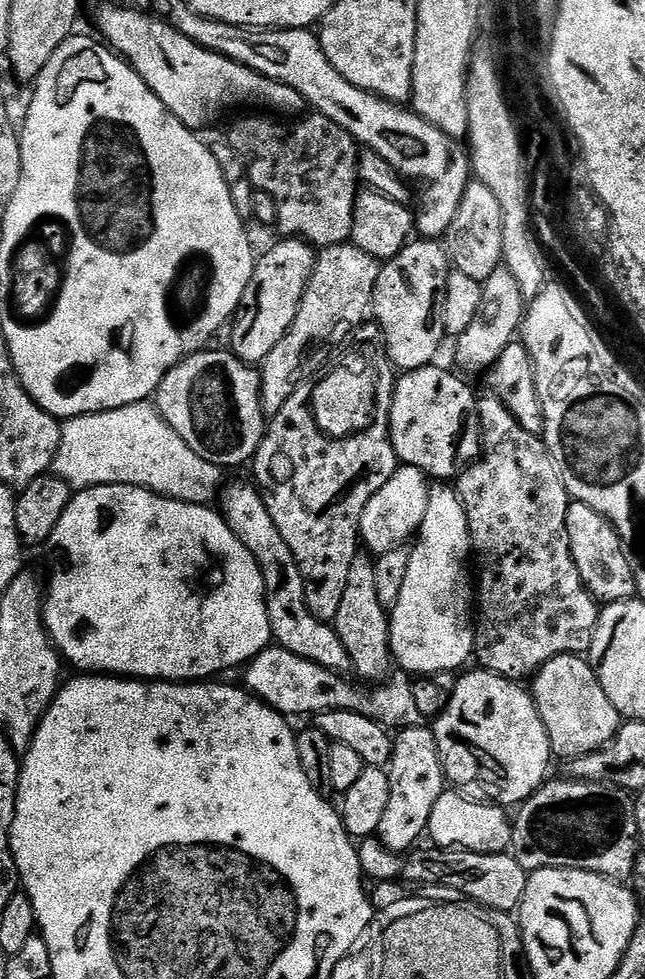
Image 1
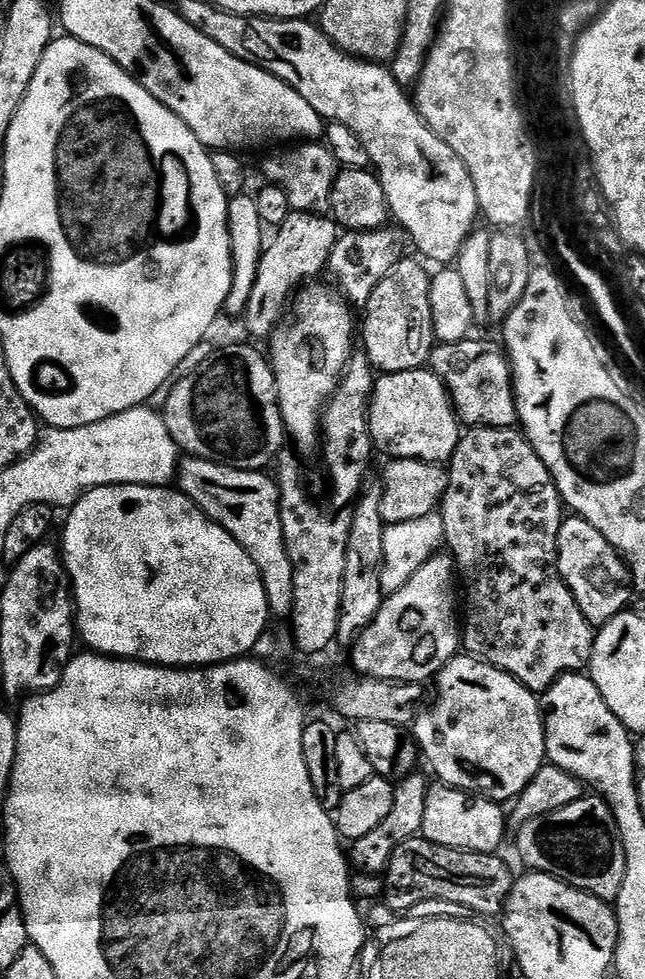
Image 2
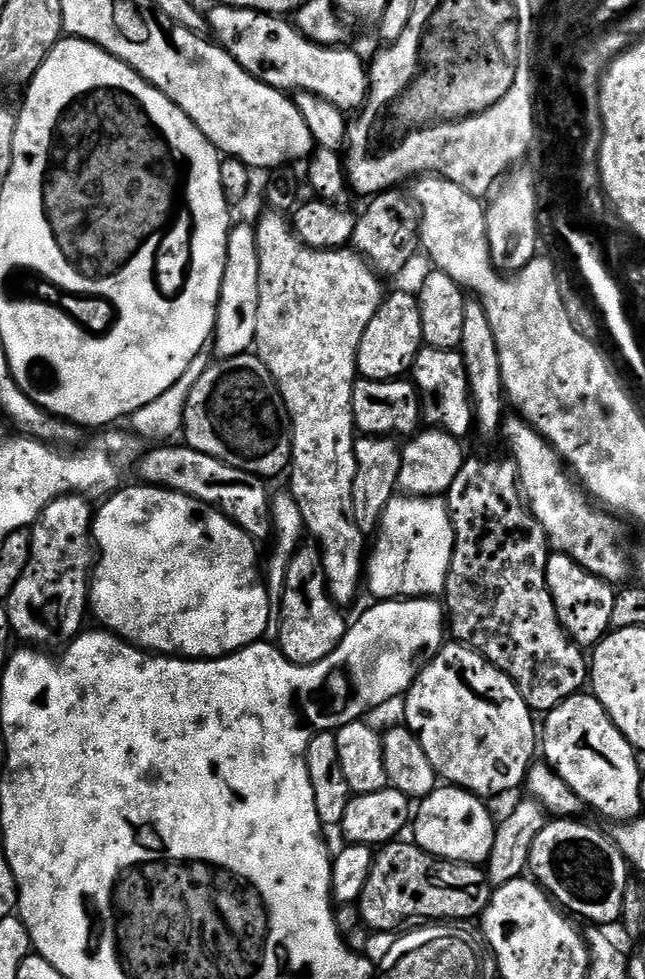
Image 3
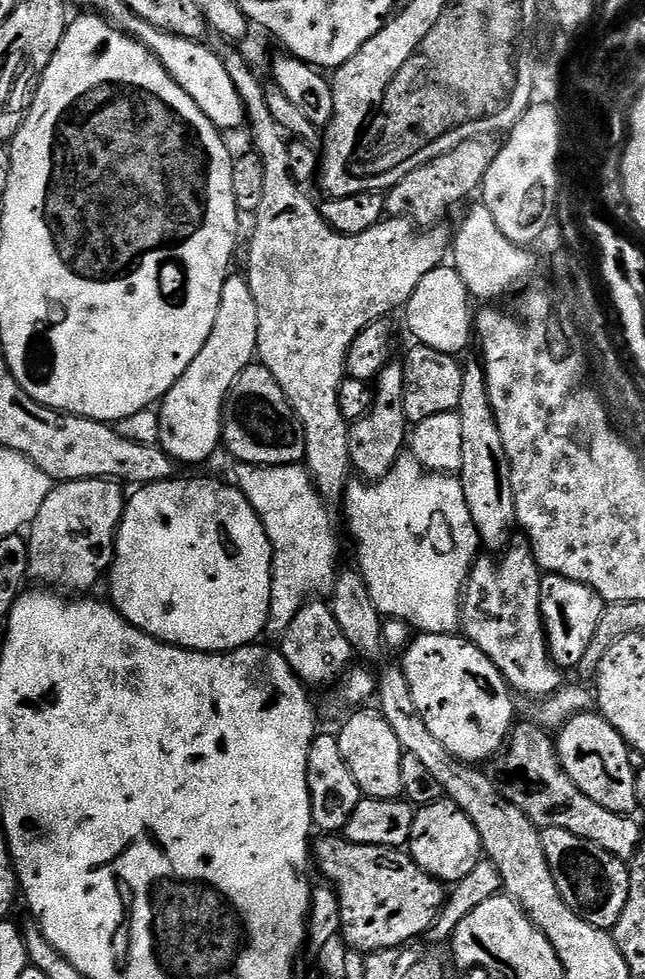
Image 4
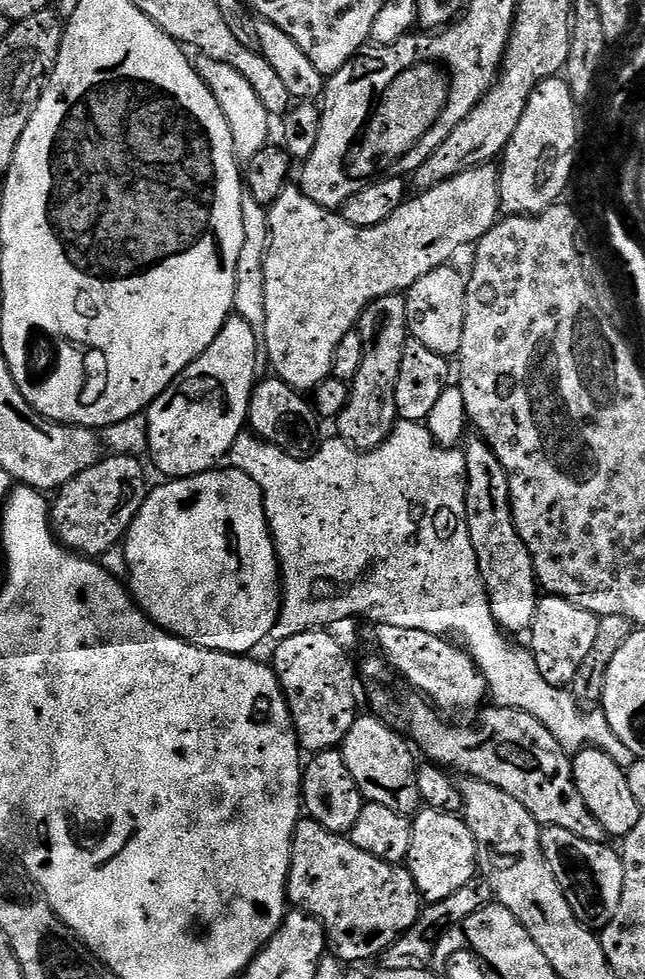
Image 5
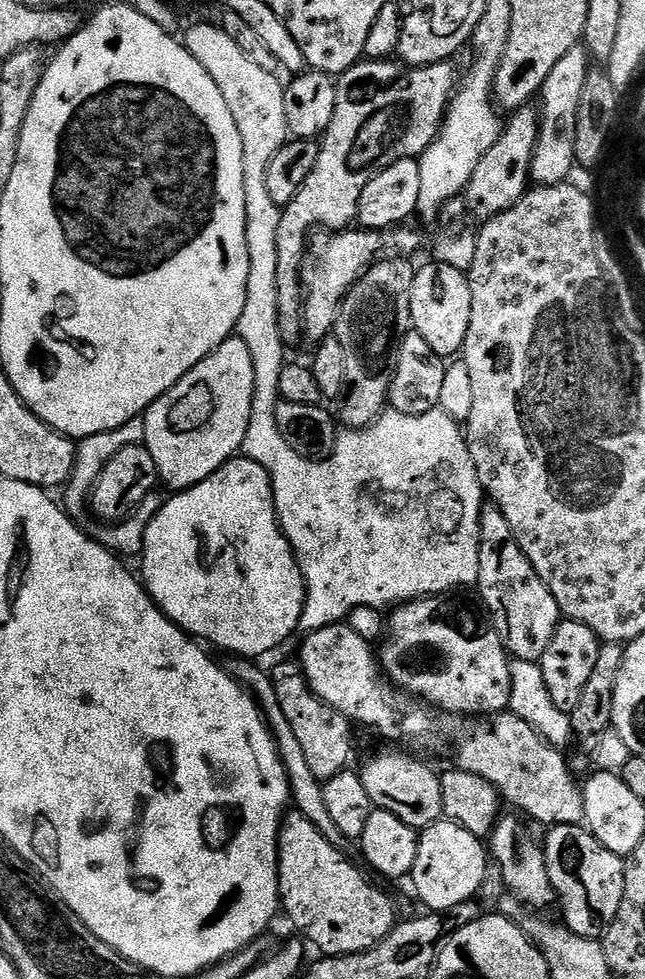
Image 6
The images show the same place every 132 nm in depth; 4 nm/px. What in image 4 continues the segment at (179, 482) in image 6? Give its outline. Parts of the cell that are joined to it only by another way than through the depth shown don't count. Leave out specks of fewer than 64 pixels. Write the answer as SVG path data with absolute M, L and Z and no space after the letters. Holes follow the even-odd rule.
M229 275L222 286L222 302L218 302L218 318L214 318L214 330L206 338L206 346L198 350L198 358L186 366L182 378L163 400L159 401L160 447L173 461L184 464L200 464L208 460L222 444L224 403L234 378L257 359L258 306L254 294L250 294L247 275Z

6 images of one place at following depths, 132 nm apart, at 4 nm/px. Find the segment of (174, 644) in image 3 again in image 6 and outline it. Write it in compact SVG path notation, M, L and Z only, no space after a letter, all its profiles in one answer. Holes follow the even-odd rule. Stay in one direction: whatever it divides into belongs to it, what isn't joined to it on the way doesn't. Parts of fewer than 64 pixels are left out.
M240 454L233 459L226 461L226 463L224 463L224 465L222 465L217 470L217 472L215 472L210 478L206 478L198 486L188 488L185 492L178 492L169 495L169 497L170 498L168 501L163 501L163 503L160 504L158 514L150 522L150 526L146 530L146 534L144 535L144 551L142 553L142 561L144 560L144 576L142 575L142 583L144 587L148 589L148 594L151 596L152 601L155 602L158 607L160 607L160 611L163 612L164 615L172 621L172 623L176 624L179 628L182 629L182 631L187 632L189 636L195 638L197 641L205 642L204 640L209 640L210 643L217 644L218 647L225 648L226 651L232 652L228 654L235 654L240 658L260 658L256 656L264 656L267 654L267 652L274 651L275 648L279 646L279 644L284 644L288 639L291 638L292 635L297 635L298 629L300 627L300 619L302 618L302 610L304 609L304 579L300 573L300 567L296 561L296 556L292 552L290 542L285 538L284 532L280 529L279 522L276 521L274 490L272 489L272 483L270 482L270 474L266 474L266 470L262 470L262 466L258 466L258 462L248 460L243 454Z

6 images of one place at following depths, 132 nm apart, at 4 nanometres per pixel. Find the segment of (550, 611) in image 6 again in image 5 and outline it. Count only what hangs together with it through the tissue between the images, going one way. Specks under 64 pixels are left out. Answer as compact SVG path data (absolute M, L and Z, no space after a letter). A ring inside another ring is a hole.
M469 435L462 451L468 479L466 522L470 530L470 542L474 546L474 554L478 558L478 566L484 579L484 588L488 592L492 617L505 633L527 633L536 616L538 585L530 550L526 550L514 526L506 470L502 470L502 462L494 458L494 452L479 435Z

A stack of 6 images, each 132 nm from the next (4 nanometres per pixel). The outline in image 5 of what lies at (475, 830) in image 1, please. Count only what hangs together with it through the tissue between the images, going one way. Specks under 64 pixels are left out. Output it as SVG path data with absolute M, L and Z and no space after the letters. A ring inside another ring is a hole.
M424 808L411 817L412 833L410 834L410 854L406 861L408 873L414 878L421 897L429 905L439 905L439 900L448 900L455 892L460 892L472 879L477 879L476 843L474 834L468 824L459 815L451 816L433 808Z

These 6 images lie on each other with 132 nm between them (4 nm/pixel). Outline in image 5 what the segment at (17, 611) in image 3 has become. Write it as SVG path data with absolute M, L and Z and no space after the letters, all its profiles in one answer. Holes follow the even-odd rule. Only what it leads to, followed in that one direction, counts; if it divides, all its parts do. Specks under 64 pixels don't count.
M105 455L90 470L66 482L55 493L50 504L52 531L65 548L89 558L100 558L103 552L119 545L128 534L142 502L150 491L144 468L135 455Z

